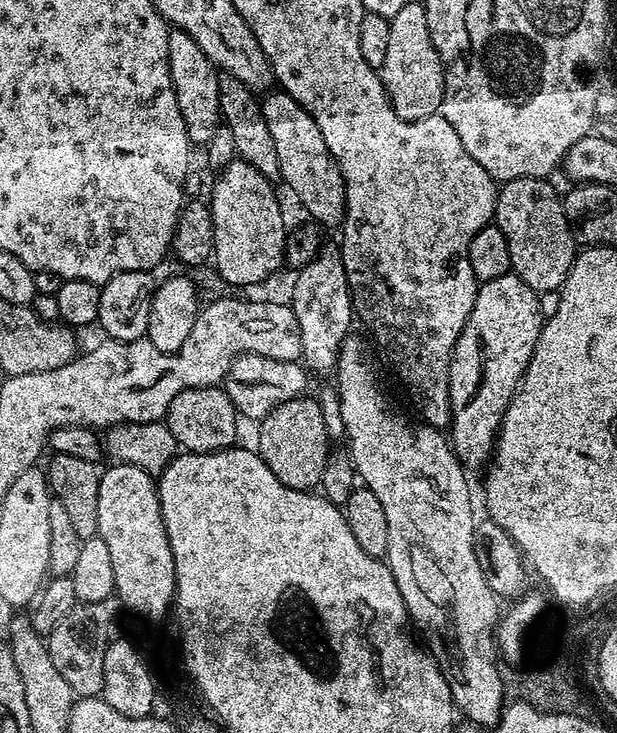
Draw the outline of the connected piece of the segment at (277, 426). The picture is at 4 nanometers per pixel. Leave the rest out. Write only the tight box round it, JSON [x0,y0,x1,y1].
[254,394,330,492]

